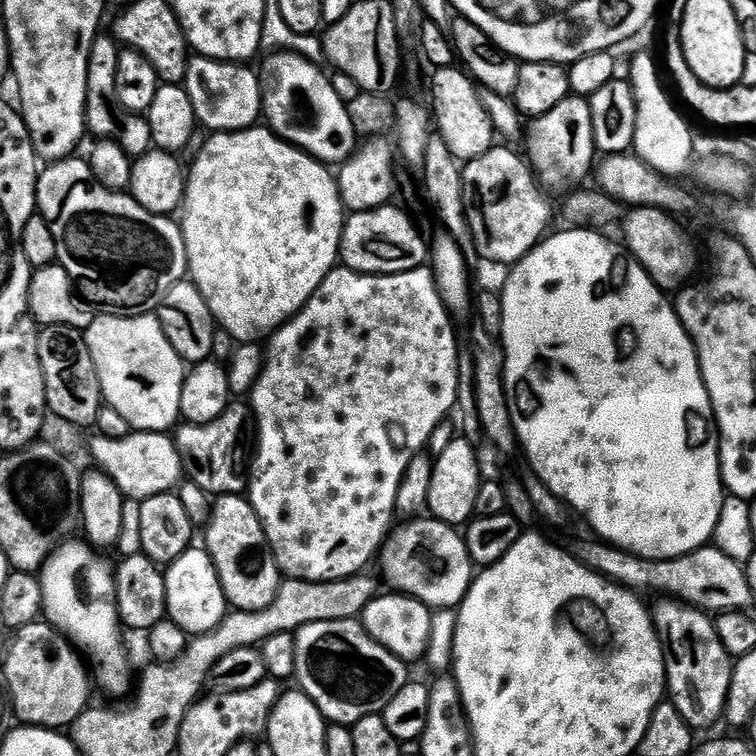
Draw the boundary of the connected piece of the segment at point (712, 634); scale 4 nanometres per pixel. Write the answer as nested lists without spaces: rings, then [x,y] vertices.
[[[660,602],[652,612],[652,622],[664,647],[665,681],[670,702],[694,730],[710,725],[725,711],[734,663],[716,634],[713,617],[679,602]]]

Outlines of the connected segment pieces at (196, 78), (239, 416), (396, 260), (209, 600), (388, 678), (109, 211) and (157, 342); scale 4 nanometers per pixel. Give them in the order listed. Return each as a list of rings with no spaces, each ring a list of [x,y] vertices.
[[[199,54],[189,57],[183,85],[187,90],[191,105],[194,106],[197,121],[210,132],[238,132],[253,127],[261,117],[259,75],[247,65],[235,61],[210,59]]]
[[[233,403],[209,424],[181,423],[175,429],[174,439],[180,451],[183,475],[209,494],[230,496],[243,493],[246,488],[246,472],[243,467],[240,469],[240,439],[244,436],[244,423],[247,420],[249,423],[249,409],[245,405],[243,408]]]
[[[385,206],[370,209],[368,212],[353,212],[345,219],[340,255],[343,267],[371,276],[398,274],[406,270],[425,267],[430,260],[430,248],[420,237],[412,220],[400,208]]]
[[[189,546],[177,560],[167,565],[164,585],[167,619],[173,620],[182,631],[189,634],[210,631],[230,611],[229,602],[222,590],[222,582],[218,578],[218,570],[214,566],[211,554],[203,547]]]
[[[359,619],[310,622],[296,629],[294,639],[296,641],[294,680],[300,683],[297,684],[299,691],[305,692],[318,706],[325,721],[332,724],[351,726],[362,718],[383,713],[390,698],[398,694],[403,684],[409,683],[409,665],[398,659],[390,650],[383,648],[377,640],[373,640]]]
[[[65,158],[47,165],[48,168],[36,177],[36,206],[39,215],[44,217],[49,226],[52,242],[54,245],[55,259],[64,267],[66,274],[72,279],[72,283],[81,300],[89,305],[101,304],[104,310],[136,310],[139,304],[144,304],[152,295],[155,297],[161,290],[170,287],[174,282],[185,279],[188,276],[188,259],[186,258],[186,246],[184,235],[180,232],[180,225],[168,216],[156,216],[150,210],[146,210],[131,196],[124,192],[111,192],[106,186],[102,186],[94,178],[91,163],[87,159]]]
[[[100,315],[84,332],[84,341],[94,362],[103,403],[122,414],[129,429],[167,433],[181,419],[180,399],[186,364],[174,346],[170,346],[160,325],[159,315]]]

